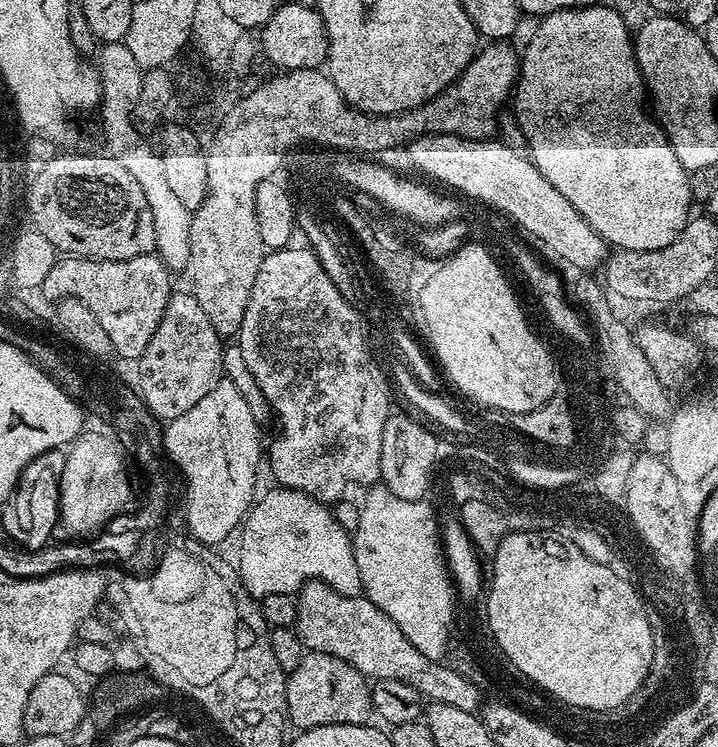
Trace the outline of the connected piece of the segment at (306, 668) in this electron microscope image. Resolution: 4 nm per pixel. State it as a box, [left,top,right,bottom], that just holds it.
[286,651,374,730]

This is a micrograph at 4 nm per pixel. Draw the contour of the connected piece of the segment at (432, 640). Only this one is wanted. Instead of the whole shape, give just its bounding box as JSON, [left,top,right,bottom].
[351,486,449,661]

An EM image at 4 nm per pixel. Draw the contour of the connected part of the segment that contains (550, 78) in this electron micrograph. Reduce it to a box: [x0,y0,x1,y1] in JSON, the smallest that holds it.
[514,2,694,251]

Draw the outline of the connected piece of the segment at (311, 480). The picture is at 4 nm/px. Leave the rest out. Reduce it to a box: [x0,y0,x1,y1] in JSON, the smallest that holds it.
[238,246,390,502]

